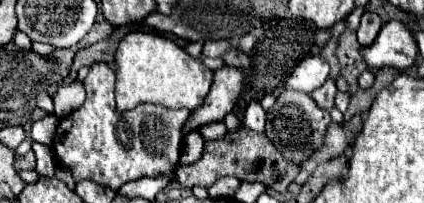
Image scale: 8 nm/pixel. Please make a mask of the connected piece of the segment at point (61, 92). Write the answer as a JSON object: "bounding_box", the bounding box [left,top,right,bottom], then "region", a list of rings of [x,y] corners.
{"bounding_box":[53,81,86,117],"region":[[[75,81],[71,85],[63,85],[53,95],[53,101],[55,101],[55,111],[53,113],[59,115],[59,117],[67,117],[83,105],[85,98],[86,92],[83,83]]]}

